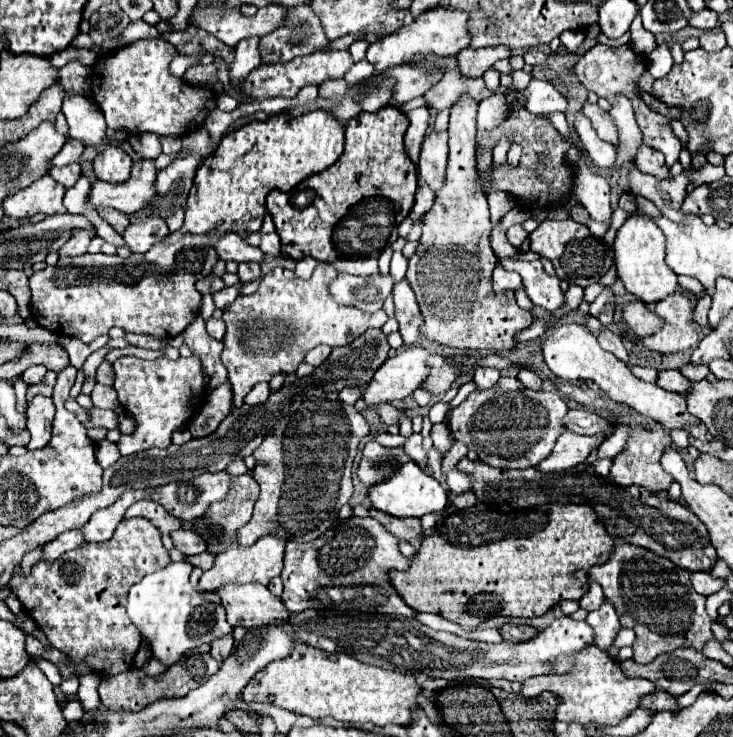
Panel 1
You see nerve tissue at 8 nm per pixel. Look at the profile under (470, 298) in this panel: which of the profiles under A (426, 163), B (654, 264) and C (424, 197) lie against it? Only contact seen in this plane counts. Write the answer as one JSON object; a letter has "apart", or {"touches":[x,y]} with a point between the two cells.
{"A":{"touches":[446,164]},"B":"apart","C":{"touches":[431,205]}}

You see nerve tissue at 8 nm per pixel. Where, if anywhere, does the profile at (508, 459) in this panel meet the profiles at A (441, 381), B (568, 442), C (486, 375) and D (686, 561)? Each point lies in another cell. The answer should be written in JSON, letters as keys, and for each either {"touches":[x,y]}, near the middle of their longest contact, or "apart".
{"A":"apart","B":{"touches":[552,448]},"C":{"touches":[488,387]},"D":{"touches":[503,468]}}

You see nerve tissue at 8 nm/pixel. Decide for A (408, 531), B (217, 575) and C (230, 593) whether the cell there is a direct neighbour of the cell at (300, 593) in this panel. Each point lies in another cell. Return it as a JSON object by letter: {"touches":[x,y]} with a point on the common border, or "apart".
{"A":{"touches":[384,526]},"B":{"touches":[283,557]},"C":{"touches":[284,604]}}

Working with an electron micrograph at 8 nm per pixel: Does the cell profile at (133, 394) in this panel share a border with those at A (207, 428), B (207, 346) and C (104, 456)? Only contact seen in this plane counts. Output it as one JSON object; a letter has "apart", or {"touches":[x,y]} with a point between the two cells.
{"A":{"touches":[197,409]},"B":{"touches":[202,369]},"C":{"touches":[118,449]}}

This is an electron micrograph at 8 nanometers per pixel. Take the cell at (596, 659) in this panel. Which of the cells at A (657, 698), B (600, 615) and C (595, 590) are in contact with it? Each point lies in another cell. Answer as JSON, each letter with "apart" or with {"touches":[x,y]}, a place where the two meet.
{"A":{"touches":[643,696]},"B":{"touches":[600,648]},"C":"apart"}

